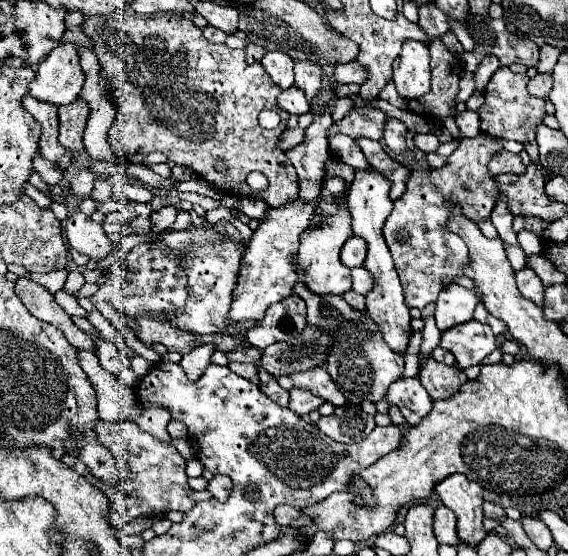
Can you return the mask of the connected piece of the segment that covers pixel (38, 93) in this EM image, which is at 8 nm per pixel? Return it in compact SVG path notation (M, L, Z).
M59 44L39 64L35 80L29 84L29 96L47 104L67 106L77 100L83 82L85 76L75 44Z

